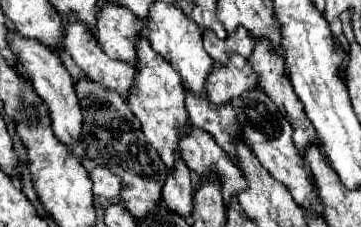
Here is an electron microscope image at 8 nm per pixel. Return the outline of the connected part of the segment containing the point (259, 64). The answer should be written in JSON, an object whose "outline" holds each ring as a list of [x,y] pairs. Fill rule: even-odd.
{"outline":[[[259,41],[255,43],[255,49],[249,57],[249,63],[253,65],[253,69],[259,73],[259,81],[261,81],[261,89],[271,97],[271,101],[277,105],[277,109],[281,111],[281,115],[291,123],[293,127],[293,141],[295,141],[295,147],[299,153],[305,153],[307,147],[315,145],[315,147],[321,147],[321,141],[317,139],[317,133],[313,131],[313,125],[309,123],[307,115],[305,115],[305,109],[301,107],[301,101],[297,99],[295,91],[293,91],[293,85],[289,83],[289,79],[285,77],[285,67],[283,67],[283,59],[279,55],[273,55],[273,51],[269,51],[269,43],[265,41]]]}

